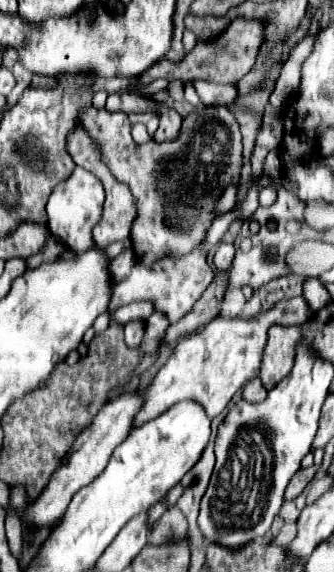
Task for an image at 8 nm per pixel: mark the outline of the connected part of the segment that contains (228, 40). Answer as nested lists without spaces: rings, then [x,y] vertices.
[[[237,18],[231,22],[231,26],[215,40],[211,42],[197,42],[197,46],[179,62],[169,62],[165,58],[157,60],[153,66],[149,66],[147,72],[143,72],[137,80],[141,86],[151,84],[157,78],[167,78],[167,80],[207,80],[215,84],[237,84],[255,64],[259,46],[261,46],[261,22],[257,20],[247,20],[247,18]]]

